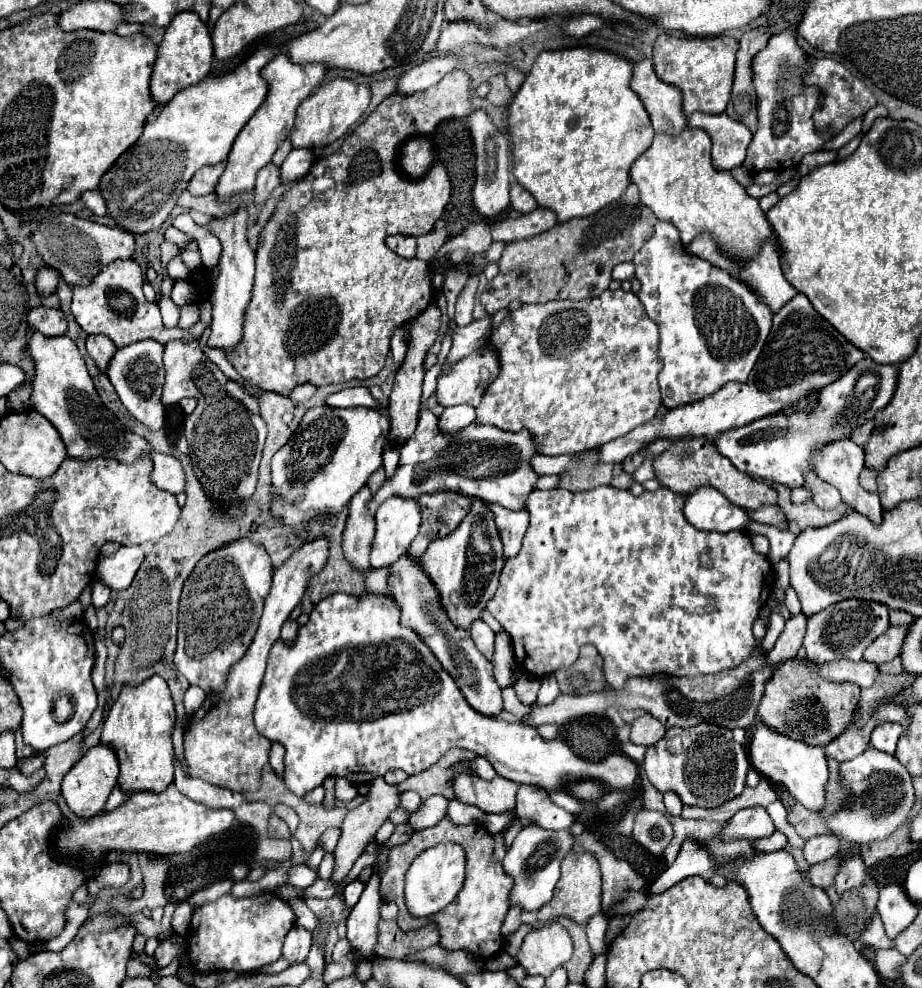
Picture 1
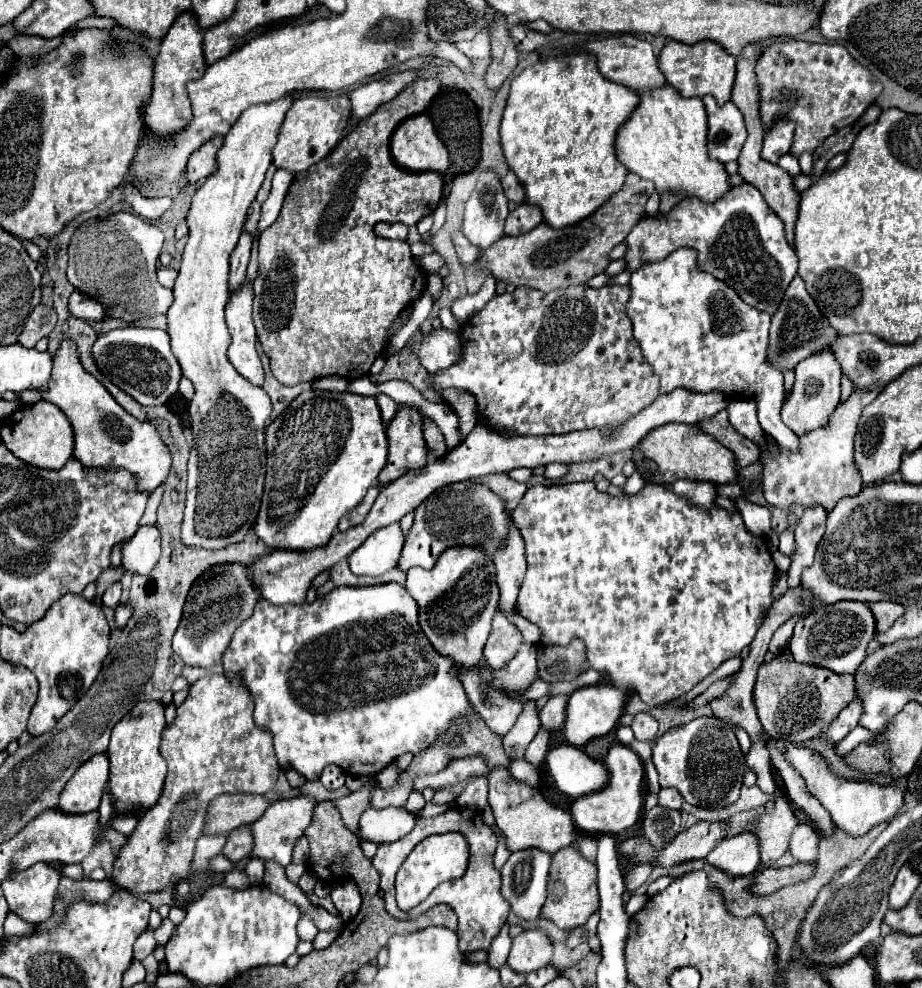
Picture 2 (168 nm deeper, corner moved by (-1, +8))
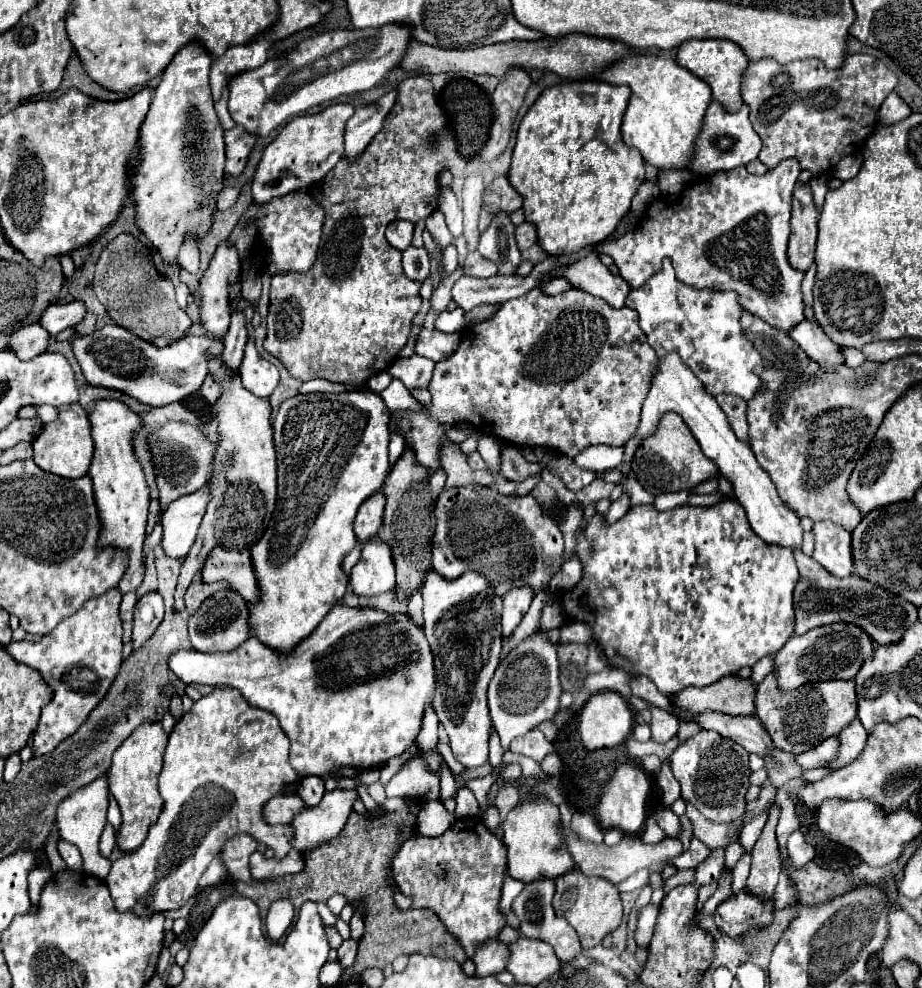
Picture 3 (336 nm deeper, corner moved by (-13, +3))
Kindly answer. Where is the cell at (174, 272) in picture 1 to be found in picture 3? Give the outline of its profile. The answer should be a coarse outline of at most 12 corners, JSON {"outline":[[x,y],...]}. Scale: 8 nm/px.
{"outline":[[226,187],[216,199],[216,213],[230,209],[240,187]]}

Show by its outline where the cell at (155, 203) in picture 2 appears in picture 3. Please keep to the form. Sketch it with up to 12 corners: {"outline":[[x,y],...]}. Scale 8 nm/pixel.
{"outline":[[194,235],[184,237],[178,263],[198,273],[198,245]]}

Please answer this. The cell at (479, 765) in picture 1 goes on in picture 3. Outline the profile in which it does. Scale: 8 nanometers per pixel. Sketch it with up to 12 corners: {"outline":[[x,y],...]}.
{"outline":[[422,755],[386,785],[388,797],[440,801],[440,775]]}

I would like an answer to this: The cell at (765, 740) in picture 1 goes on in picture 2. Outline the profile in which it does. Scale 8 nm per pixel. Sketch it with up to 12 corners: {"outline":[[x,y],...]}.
{"outline":[[808,748],[784,756],[854,838],[894,818],[900,788],[838,778]]}

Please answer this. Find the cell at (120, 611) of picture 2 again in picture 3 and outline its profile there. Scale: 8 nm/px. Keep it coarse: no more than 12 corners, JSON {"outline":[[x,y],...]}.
{"outline":[[146,593],[134,607],[134,649],[164,619],[164,601]]}

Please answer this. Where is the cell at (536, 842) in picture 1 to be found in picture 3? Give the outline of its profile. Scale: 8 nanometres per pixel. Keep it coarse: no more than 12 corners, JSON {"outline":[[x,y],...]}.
{"outline":[[554,879],[524,885],[512,911],[524,937],[546,941],[562,961],[584,953],[552,907]]}

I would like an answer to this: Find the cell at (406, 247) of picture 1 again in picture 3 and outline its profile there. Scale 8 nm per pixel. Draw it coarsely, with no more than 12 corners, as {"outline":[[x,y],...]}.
{"outline":[[394,221],[386,229],[392,247],[404,251],[410,247],[410,221]]}

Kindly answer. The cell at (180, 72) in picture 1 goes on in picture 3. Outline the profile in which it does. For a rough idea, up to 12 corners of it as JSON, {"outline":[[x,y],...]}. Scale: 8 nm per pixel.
{"outline":[[198,41],[168,63],[130,177],[170,263],[208,231],[224,129]]}

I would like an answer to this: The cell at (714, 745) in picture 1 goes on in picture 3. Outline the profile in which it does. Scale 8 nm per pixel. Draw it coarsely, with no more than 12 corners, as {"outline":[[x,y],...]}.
{"outline":[[700,731],[670,755],[682,797],[714,823],[746,813],[748,753]]}

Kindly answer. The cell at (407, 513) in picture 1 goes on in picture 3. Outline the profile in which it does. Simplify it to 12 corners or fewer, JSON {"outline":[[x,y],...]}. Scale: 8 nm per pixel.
{"outline":[[368,541],[350,573],[356,595],[394,589],[396,565],[384,541]]}

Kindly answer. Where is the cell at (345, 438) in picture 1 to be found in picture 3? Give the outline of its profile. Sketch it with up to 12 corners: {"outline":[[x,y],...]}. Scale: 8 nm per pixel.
{"outline":[[378,393],[286,399],[250,625],[290,651],[346,591],[390,473]]}

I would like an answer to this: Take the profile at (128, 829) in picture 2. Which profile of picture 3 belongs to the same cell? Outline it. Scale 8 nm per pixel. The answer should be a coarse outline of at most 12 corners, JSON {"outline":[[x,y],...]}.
{"outline":[[109,795],[107,820],[117,830],[121,824],[119,805]]}

